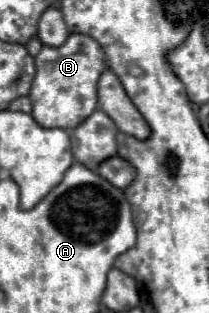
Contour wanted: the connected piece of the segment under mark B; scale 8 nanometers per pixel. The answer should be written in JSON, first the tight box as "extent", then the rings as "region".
{"extent":[29,33,107,129],"region":[[[73,33],[61,47],[43,47],[35,57],[35,79],[29,91],[33,119],[41,127],[73,129],[97,109],[97,81],[107,69],[99,43],[87,35]]]}

